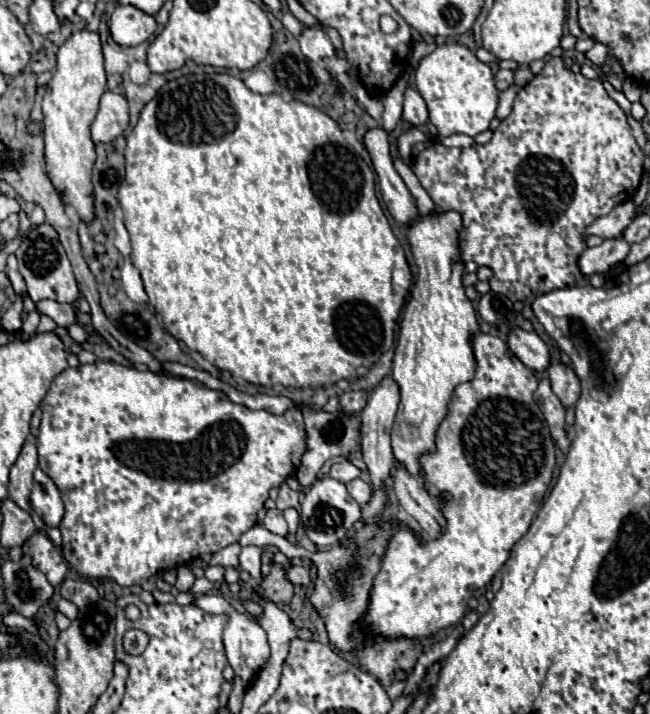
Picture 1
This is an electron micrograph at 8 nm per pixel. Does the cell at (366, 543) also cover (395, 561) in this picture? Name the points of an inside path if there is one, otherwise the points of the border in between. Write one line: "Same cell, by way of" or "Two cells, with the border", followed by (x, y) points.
Two cells, with the border (405, 526), (397, 529), (390, 538), (386, 556), (383, 557), (381, 563), (381, 570), (373, 583), (369, 609)

